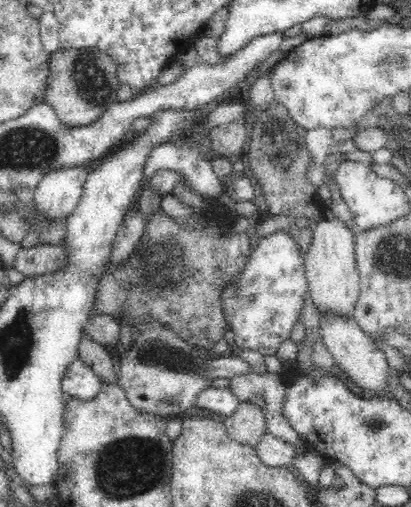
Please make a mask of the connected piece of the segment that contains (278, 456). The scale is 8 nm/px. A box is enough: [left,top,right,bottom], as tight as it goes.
[253,433,298,467]

